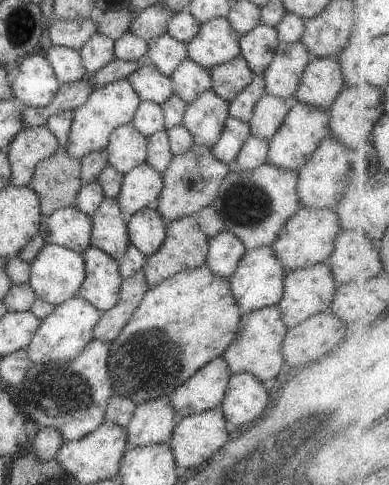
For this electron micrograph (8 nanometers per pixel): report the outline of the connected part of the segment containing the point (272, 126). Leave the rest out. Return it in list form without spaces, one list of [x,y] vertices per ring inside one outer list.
[[[264,94],[255,103],[252,115],[249,117],[250,134],[269,140],[281,126],[287,111],[282,98]]]

